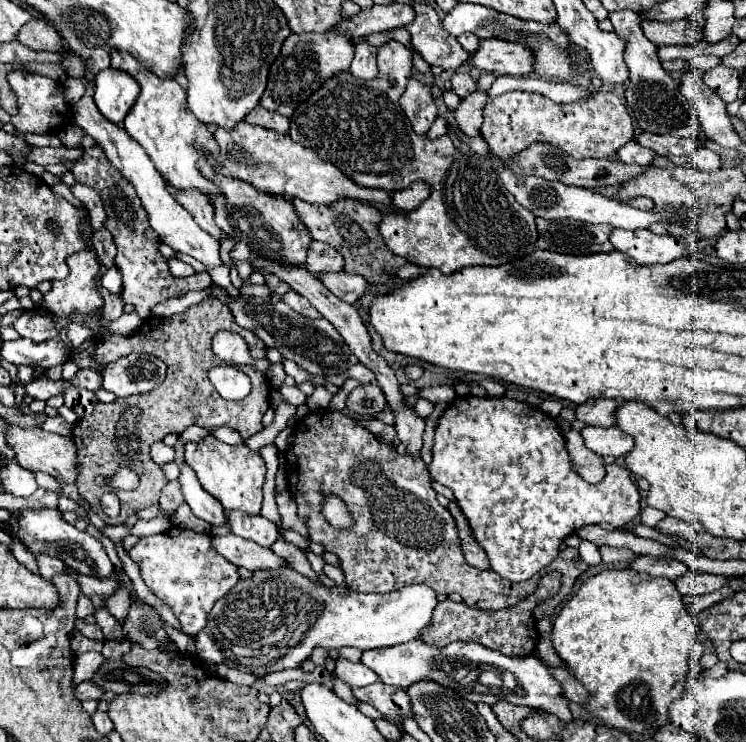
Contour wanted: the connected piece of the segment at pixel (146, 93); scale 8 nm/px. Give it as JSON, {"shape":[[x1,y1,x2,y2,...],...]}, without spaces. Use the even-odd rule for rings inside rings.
{"shape":[[115,50,111,54,111,66,129,72,141,84,141,94,139,94,133,110,127,114,123,126,125,126,127,134,145,148,147,156,151,158,151,162,155,164,159,174,177,190,191,188,191,190,199,190,203,194,221,196,219,188,215,188,215,184,211,180,201,176,201,172,197,168,199,158,209,156,209,154,217,156,219,144,215,142,211,130,203,122,199,122,195,116,191,116,191,112,187,108,187,100,185,100,185,90,175,80,159,78,151,70,143,68,129,52,119,54]]}

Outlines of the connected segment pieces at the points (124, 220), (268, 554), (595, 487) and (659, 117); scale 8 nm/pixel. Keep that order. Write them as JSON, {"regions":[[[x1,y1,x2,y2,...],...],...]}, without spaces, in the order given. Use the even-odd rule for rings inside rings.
{"regions":[[[97,146,87,148,83,158,71,168,71,172,77,178,77,182,87,184,95,192,99,192,99,196,105,204,105,210,109,214,105,228,113,234,113,240,117,246,115,266,119,268,119,272,123,276,121,298,125,304,133,304,135,312,143,320,147,316,151,316,151,308,155,304,159,304,167,298,177,298,179,294,185,294,189,290,205,290,211,284,211,276,203,276,203,274,189,276,189,278,173,278,169,274,167,258,163,258,161,252,157,250,159,238,149,226,147,212,143,210,143,204,141,204,139,196,135,194,135,188,115,168,111,168,111,164,105,160,105,154,101,148,97,148]],[[235,534,211,536,211,546,223,558,227,558,235,566,243,566,247,570,277,570,285,564,283,558,275,556,269,548,263,548,251,540,243,540]],[[457,396,439,418,435,430,431,474,453,490,477,544,489,556,491,568,509,582,523,582,551,564,559,554,559,544,581,526,611,524,625,528,639,514,641,494,629,470,617,464,605,466,605,470,607,474,601,482,585,482,573,468,557,420,539,408,511,398]],[[631,10,611,12,609,20,615,28,613,32,617,32,617,36,621,40,625,40,625,64,631,74,629,86,625,90,625,102,627,102,629,114,635,116,635,120,643,132,691,138,693,132,699,128,695,110,691,108,687,98,681,96,679,86,673,82,673,78,663,70,663,66,657,58,657,46,653,42,649,42,641,30,639,14,635,14]]]}

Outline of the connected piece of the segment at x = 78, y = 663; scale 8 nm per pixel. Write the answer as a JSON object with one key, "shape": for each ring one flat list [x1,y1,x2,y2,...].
{"shape":[[83,652,75,658,75,682,83,682,95,676,95,672,101,668,105,662,101,652]]}

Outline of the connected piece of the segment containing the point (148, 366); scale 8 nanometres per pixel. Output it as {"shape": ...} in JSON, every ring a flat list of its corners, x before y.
{"shape":[[129,354,111,364,101,372,103,388,119,398,151,392,165,380,167,366,157,356]]}

